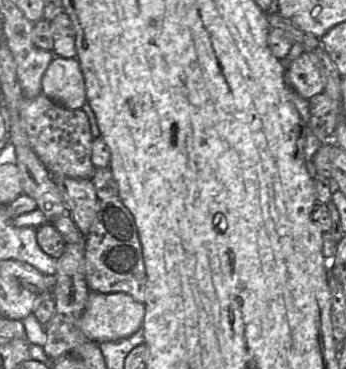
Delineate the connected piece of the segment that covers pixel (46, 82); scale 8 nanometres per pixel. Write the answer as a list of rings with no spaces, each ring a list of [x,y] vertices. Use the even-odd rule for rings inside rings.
[[[54,57],[43,75],[42,92],[66,108],[81,109],[87,95],[79,60]]]

